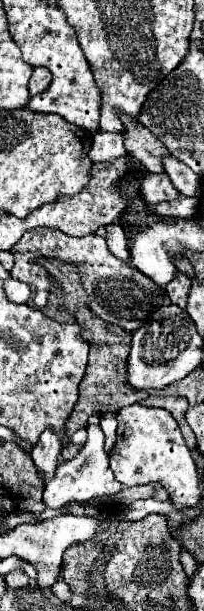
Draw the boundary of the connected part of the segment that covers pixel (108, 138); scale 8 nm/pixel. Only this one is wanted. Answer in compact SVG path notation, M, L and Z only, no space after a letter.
M99 131L93 137L93 145L89 151L89 159L93 163L99 161L111 161L115 157L123 157L127 155L125 147L123 147L123 137L119 133L107 133L107 131Z

